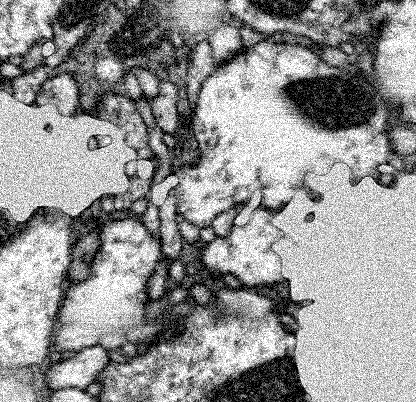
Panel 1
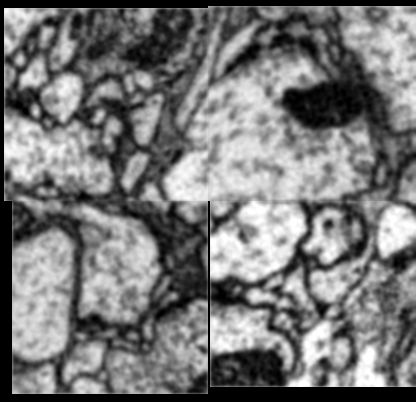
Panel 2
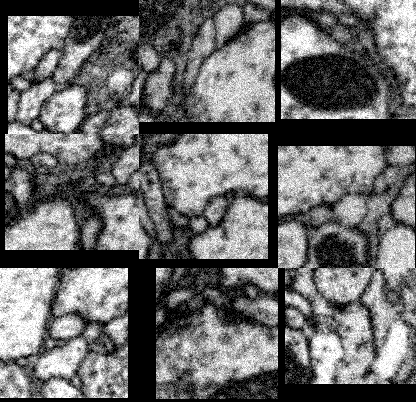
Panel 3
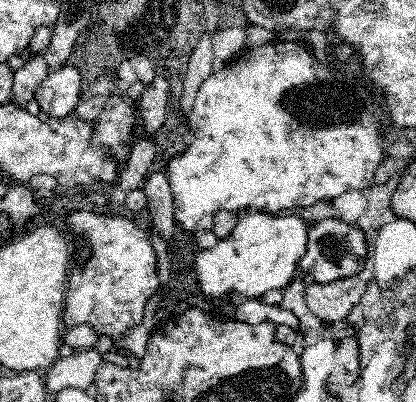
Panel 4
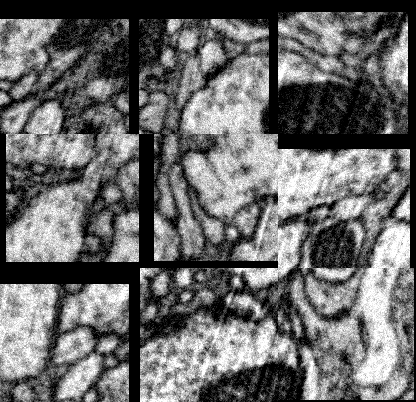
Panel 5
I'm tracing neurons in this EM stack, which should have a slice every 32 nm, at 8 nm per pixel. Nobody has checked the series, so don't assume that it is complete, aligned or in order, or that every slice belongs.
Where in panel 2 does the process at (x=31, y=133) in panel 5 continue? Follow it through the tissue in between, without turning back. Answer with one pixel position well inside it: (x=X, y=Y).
(x=64, y=98)

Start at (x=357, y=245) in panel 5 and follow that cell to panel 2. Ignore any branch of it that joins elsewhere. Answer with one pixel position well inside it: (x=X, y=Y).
(x=334, y=232)

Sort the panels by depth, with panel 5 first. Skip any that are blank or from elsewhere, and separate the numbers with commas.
5, 1, 3, 4, 2

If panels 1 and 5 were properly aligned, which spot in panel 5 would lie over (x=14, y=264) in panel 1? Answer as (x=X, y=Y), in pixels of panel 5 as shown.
(x=23, y=241)

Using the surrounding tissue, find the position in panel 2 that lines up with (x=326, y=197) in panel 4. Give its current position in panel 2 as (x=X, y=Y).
(x=326, y=200)

